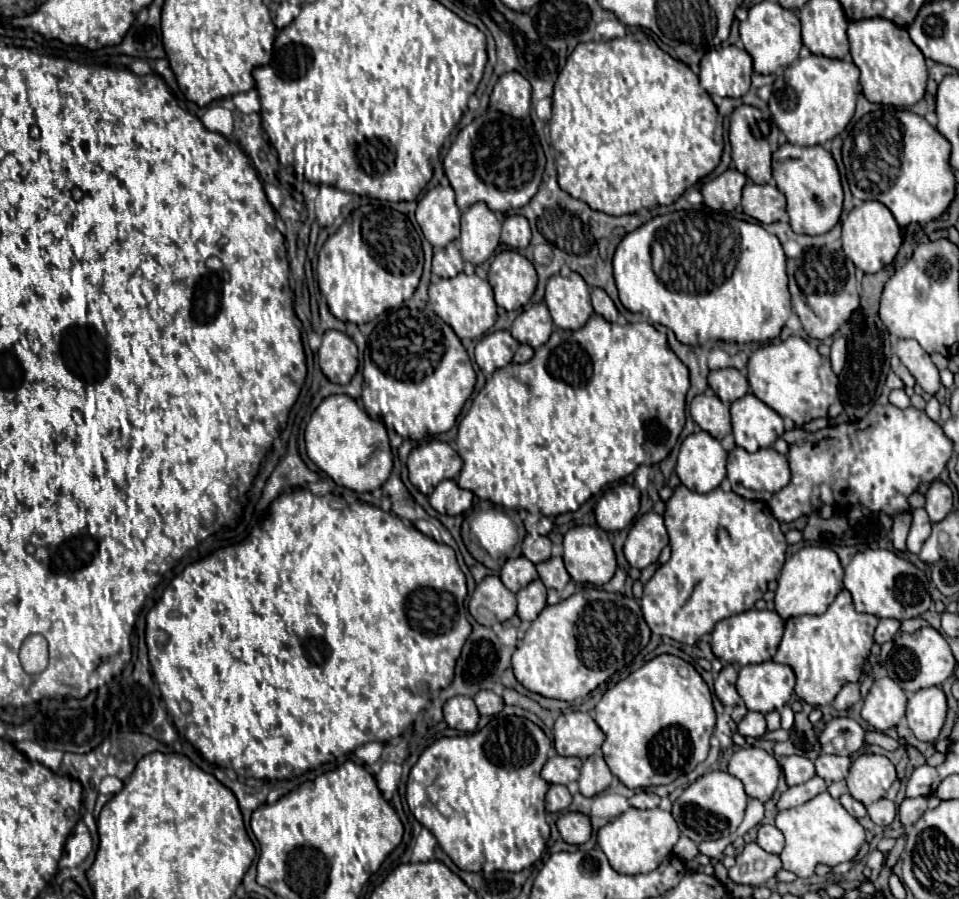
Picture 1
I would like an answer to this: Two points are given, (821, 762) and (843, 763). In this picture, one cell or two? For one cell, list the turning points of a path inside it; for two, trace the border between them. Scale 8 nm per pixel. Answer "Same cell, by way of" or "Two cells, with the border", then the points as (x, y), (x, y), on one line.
Same cell, by way of (832, 760)

